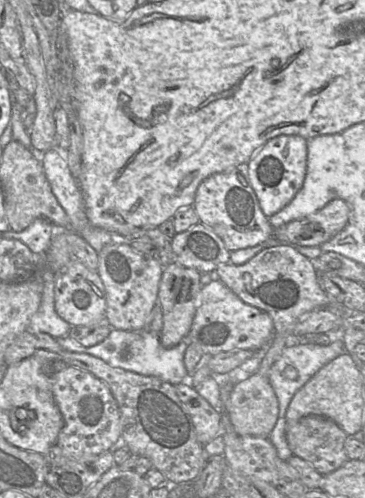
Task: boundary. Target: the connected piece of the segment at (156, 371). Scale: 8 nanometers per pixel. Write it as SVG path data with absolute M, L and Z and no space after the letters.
M112 329L105 340L91 347L85 347L69 336L57 338L57 340L68 351L86 353L102 359L110 366L141 375L156 376L173 385L182 383L188 374L184 365L184 353L190 342L186 338L172 348L165 348L161 345L158 333Z

